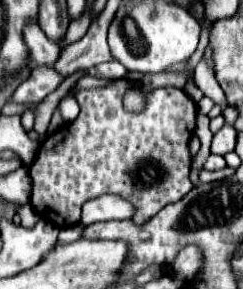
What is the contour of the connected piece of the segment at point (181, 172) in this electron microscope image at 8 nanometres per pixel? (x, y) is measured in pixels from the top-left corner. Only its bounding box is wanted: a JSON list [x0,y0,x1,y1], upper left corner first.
[29,78,197,228]

